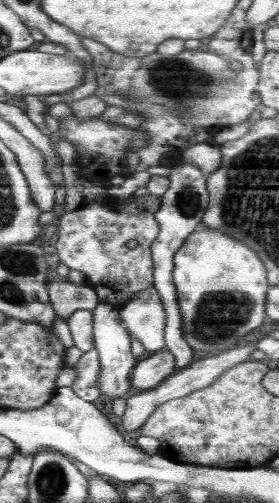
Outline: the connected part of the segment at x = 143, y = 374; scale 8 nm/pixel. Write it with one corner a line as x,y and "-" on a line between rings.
159,350
135,363
130,383
139,390
154,388
175,370
175,356
169,350

